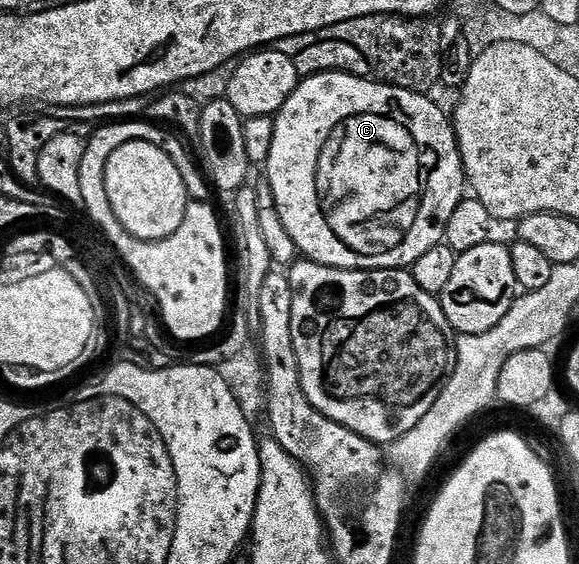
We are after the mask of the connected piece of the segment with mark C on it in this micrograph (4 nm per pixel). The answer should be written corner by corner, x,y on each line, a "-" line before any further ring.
325,72
319,76
299,79
294,95
288,98
288,102
284,102
284,106
274,116
276,134
272,134
272,154
268,154
268,162
264,165
264,180
276,198
284,228
288,230
288,234
292,234
292,242
296,242
299,253
305,259
315,260
329,268
409,269
418,261
420,254
428,254
432,246
445,241
448,218
452,218
452,210
456,210
456,206
464,199
468,185
451,117
447,109
445,112
436,101
429,100
430,98
421,92
397,88
374,78
350,76
346,72

